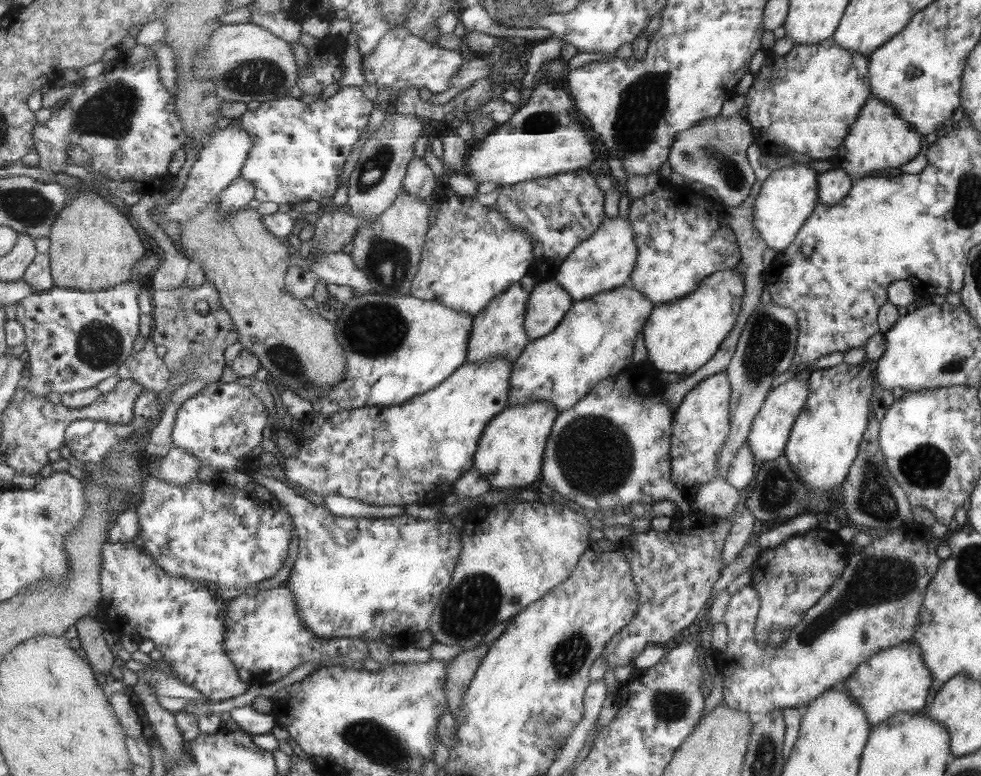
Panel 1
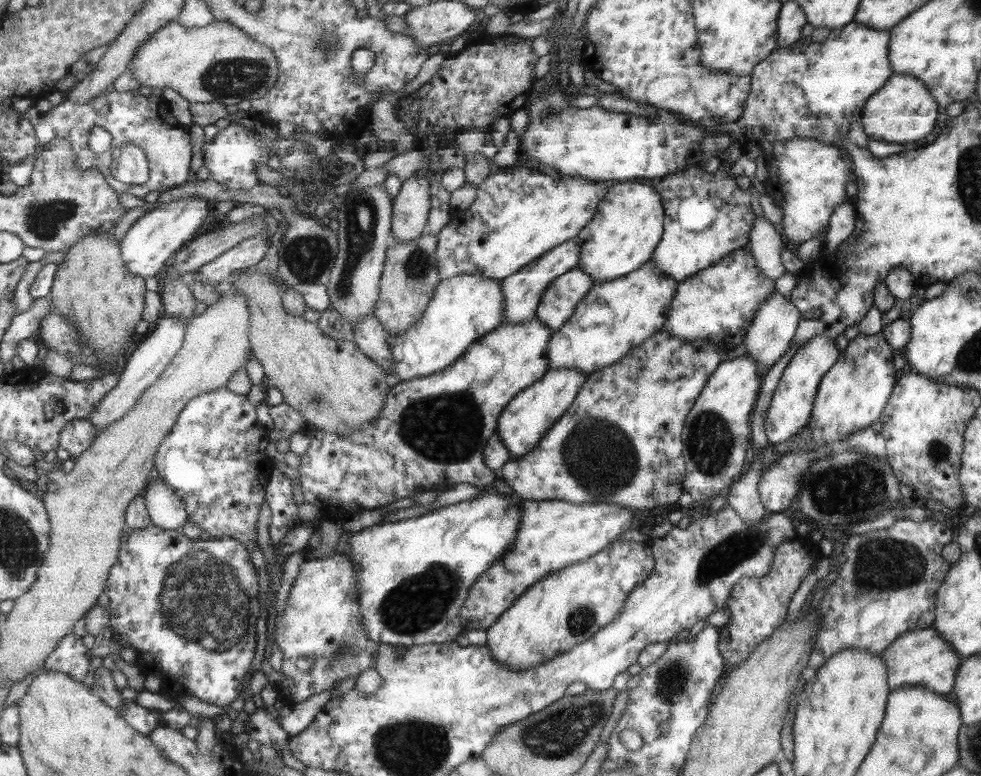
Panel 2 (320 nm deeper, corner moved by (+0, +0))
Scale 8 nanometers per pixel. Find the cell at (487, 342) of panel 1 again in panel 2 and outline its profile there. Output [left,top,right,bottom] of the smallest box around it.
[500,239,580,324]

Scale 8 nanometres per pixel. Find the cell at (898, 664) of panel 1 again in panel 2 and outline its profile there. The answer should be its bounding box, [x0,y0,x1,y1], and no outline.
[879,626,959,694]

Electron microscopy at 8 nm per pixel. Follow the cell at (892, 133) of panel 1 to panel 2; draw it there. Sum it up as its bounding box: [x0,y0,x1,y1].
[859,74,937,143]

